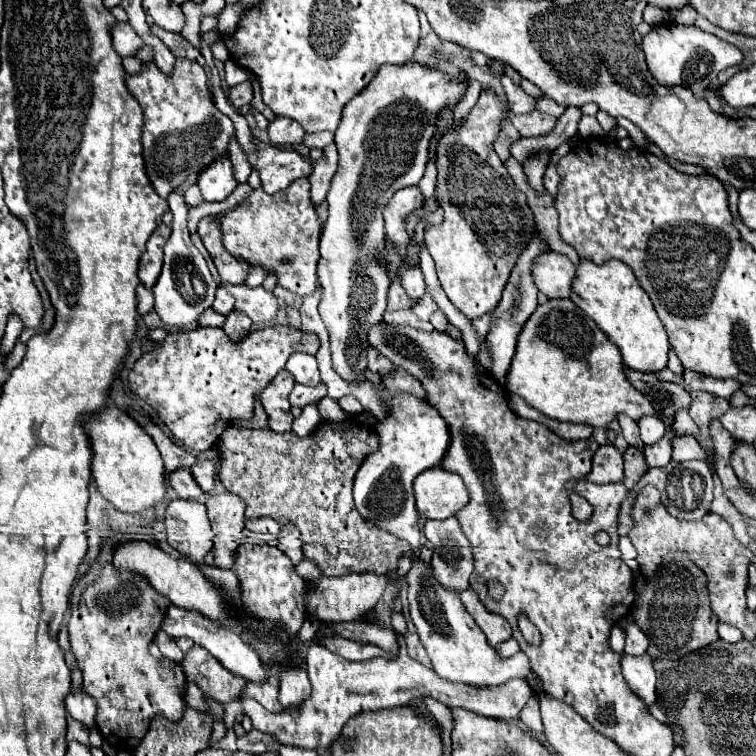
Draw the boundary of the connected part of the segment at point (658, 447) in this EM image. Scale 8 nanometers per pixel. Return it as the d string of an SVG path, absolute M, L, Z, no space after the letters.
M666 432L666 436L654 444L654 446L646 446L644 448L644 456L646 456L646 462L648 466L666 466L670 462L670 454L672 454L672 448L670 448L670 440L674 438L674 432Z

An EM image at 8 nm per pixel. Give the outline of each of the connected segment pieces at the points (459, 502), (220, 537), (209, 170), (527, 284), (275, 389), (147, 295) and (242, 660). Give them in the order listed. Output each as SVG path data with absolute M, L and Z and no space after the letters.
M438 466L416 476L414 496L418 514L430 520L454 516L464 504L468 504L466 486L460 476L440 470Z
M214 494L206 500L208 518L214 532L214 546L206 554L204 564L232 570L234 550L244 528L244 500L234 494Z
M228 154L218 156L200 172L198 178L198 186L206 202L222 202L226 196L232 194L236 184L238 182L234 178L234 166Z
M534 234L532 242L528 244L528 250L524 250L524 254L520 254L520 262L516 262L518 266L512 270L512 276L508 280L508 286L504 288L504 294L502 294L502 300L500 300L500 306L496 306L496 310L492 312L492 324L490 324L490 332L486 336L490 348L492 348L492 368L490 372L500 380L504 382L504 374L508 372L508 362L514 354L514 342L516 342L516 336L518 332L522 330L524 322L528 320L528 316L536 310L538 306L538 292L536 288L532 286L532 276L530 276L530 262L532 258L540 256L544 252L544 244L538 240L538 236Z
M280 370L280 374L276 374L276 378L260 394L260 402L268 414L270 428L280 434L292 430L294 416L290 412L290 402L288 402L292 386L294 386L294 376L288 370Z
M140 284L136 298L138 298L138 312L140 312L142 316L148 314L148 312L152 310L152 290L146 288L144 284Z
M168 606L166 618L162 622L162 630L166 634L170 634L172 638L190 638L194 644L206 648L224 668L228 668L232 674L238 674L246 680L254 680L254 682L262 682L266 680L266 672L262 666L260 656L256 654L256 650L248 644L242 642L242 638L232 632L232 630L224 630L224 626L216 626L214 622L208 622L208 618L200 618L200 614L192 614L186 610L180 610L176 606Z

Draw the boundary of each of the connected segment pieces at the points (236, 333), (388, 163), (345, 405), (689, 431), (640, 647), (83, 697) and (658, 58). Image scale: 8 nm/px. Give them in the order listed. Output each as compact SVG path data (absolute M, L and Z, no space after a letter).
M234 310L226 316L223 330L232 341L239 342L245 337L250 326L252 326L252 320L246 314L240 314L238 310Z
M416 62L408 66L382 66L376 78L356 96L342 112L342 120L334 132L334 144L338 150L338 172L332 178L332 188L328 192L328 220L320 236L320 260L318 260L318 284L322 300L318 312L330 332L330 350L336 372L348 382L362 382L360 376L366 368L368 332L374 324L382 322L386 310L386 296L390 290L390 274L384 266L384 218L382 210L386 202L400 188L414 186L420 182L426 160L428 144L434 136L434 118L444 106L454 106L464 94L464 80L450 82L446 74L438 70L424 68Z
M348 394L348 396L342 396L340 400L338 400L338 404L342 406L342 410L344 412L348 412L350 416L354 416L354 414L360 414L362 412L362 406L360 406L360 402L352 396L352 394Z
M680 410L673 424L673 431L678 436L690 435L695 437L697 440L701 436L699 428L689 416L687 410Z
M636 622L626 626L624 632L626 632L626 648L624 648L624 652L632 654L632 656L642 656L646 652L646 648L648 648L646 634L640 630L640 626Z
M72 690L68 696L66 696L66 710L68 714L82 722L84 726L92 728L94 726L94 716L96 716L96 700L86 694L84 690Z
M658 26L652 28L648 36L642 40L642 50L646 54L646 64L656 82L666 88L684 86L694 92L696 98L704 98L706 90L712 86L718 86L718 72L738 64L742 60L740 50L736 50L732 44L702 32L694 26Z

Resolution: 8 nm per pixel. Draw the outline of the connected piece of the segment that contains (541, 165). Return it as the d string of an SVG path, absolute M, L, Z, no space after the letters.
M536 154L532 156L528 162L524 162L524 172L528 174L530 186L538 192L544 192L544 184L542 184L542 176L548 164L548 154Z

